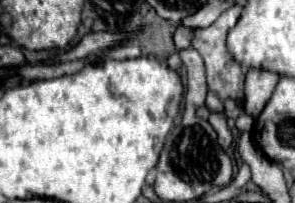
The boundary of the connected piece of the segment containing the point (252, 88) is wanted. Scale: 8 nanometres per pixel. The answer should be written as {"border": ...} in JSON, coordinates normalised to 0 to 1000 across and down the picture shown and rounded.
{"border":[[[844,340],[831,389],[831,498],[824,537],[858,586],[878,576],[892,527],[905,517],[932,419],[946,399],[946,369],[925,350],[885,350],[885,340]]]}

